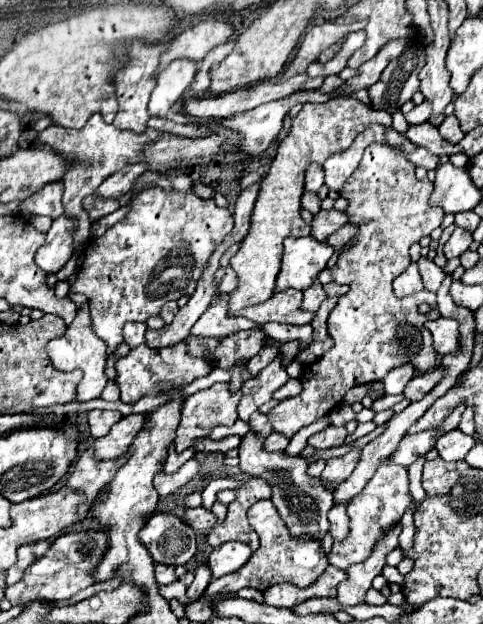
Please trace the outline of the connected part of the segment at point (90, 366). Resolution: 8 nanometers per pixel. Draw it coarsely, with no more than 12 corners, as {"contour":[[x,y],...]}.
{"contour":[[84,304],[62,338],[48,342],[52,362],[84,372],[78,400],[100,396],[106,346]]}

